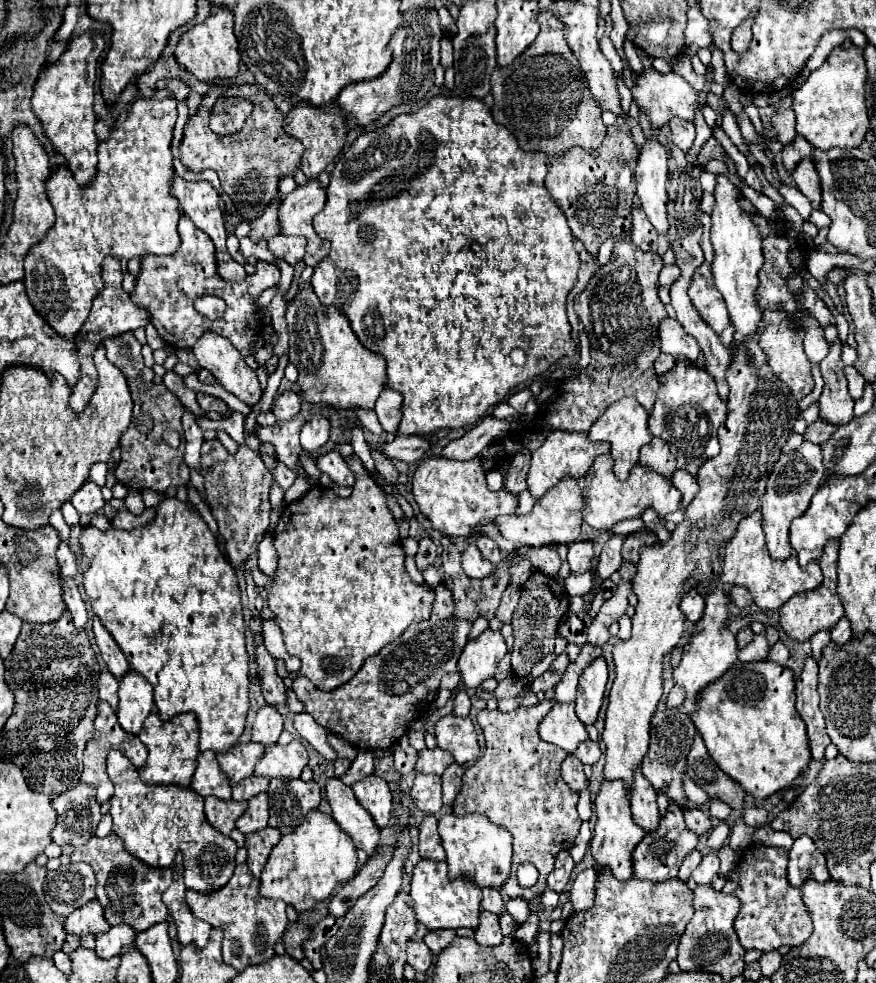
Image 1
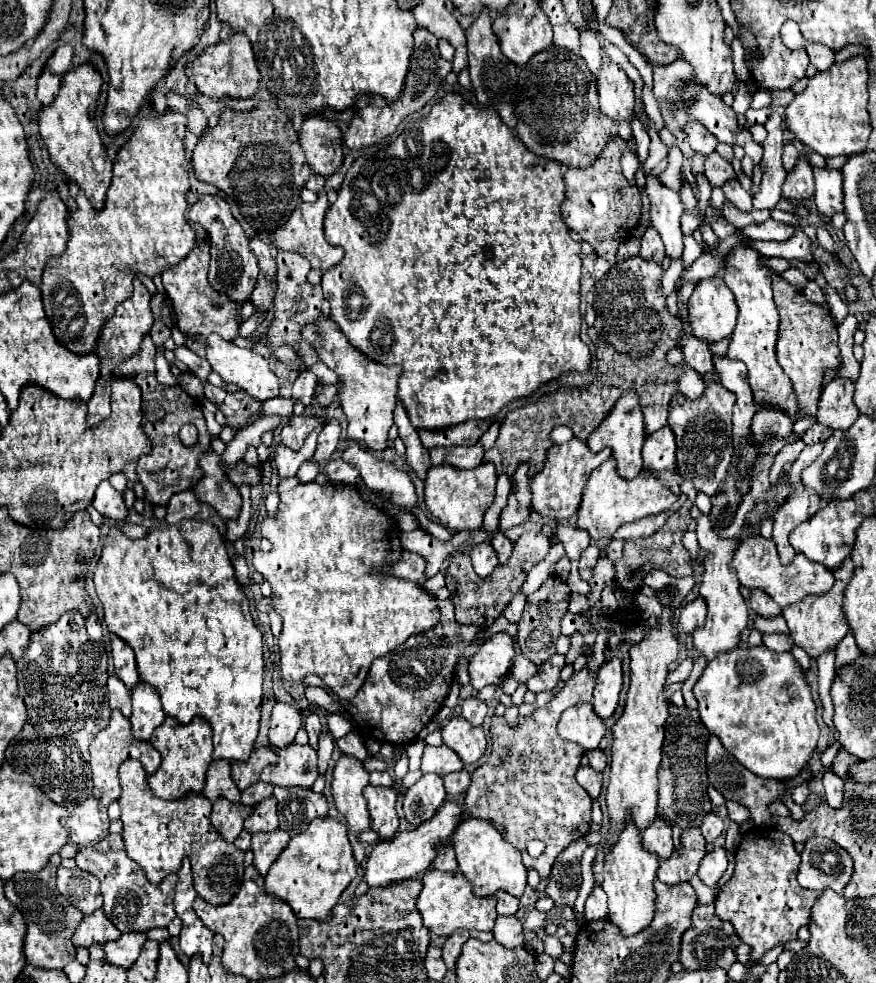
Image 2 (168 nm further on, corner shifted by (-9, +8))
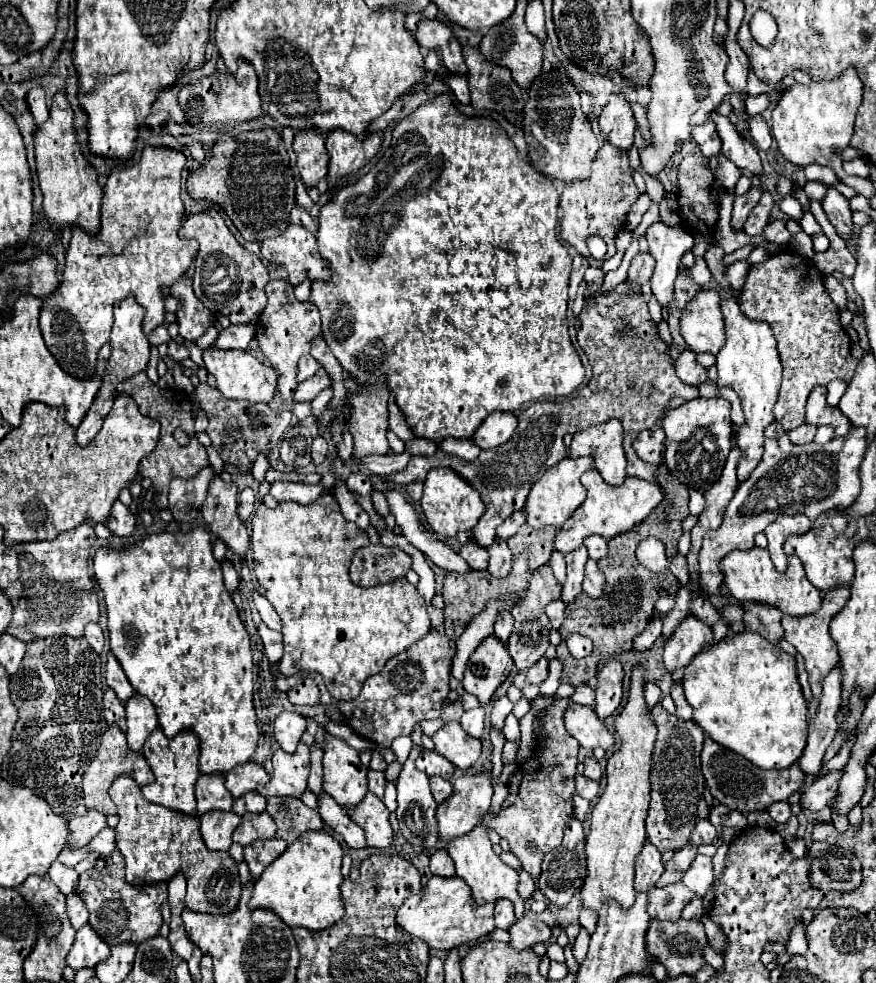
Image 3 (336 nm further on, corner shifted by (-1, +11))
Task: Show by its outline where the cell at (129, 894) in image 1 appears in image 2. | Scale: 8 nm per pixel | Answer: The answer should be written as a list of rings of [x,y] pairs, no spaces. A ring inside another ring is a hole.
[[[109,834],[93,846],[81,846],[75,854],[79,868],[97,874],[103,892],[103,912],[121,932],[147,932],[151,928],[165,928],[173,918],[173,894],[177,874],[169,874],[159,884],[151,884],[141,866],[125,854],[121,834]]]

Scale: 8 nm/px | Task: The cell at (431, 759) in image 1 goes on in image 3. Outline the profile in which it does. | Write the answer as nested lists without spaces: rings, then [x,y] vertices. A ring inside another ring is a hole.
[[[423,751],[419,755],[419,759],[417,759],[417,769],[423,771],[423,773],[427,773],[429,777],[439,775],[439,777],[443,777],[447,781],[451,779],[451,775],[455,771],[455,767],[445,757],[437,755],[435,751]]]

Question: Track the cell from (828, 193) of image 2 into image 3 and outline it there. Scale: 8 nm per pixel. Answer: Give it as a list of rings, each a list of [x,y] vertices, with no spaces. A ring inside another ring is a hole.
[[[827,187],[827,195],[823,197],[823,209],[831,221],[831,225],[835,227],[837,235],[843,241],[849,241],[855,237],[855,225],[851,221],[851,209],[849,209],[849,201],[835,189],[835,187]]]

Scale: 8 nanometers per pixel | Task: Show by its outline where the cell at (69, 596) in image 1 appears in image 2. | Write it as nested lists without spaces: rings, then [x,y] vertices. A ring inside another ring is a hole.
[[[91,612],[91,614],[87,616],[85,626],[87,626],[87,632],[89,632],[89,636],[91,636],[93,640],[97,640],[97,642],[101,642],[101,640],[103,640],[101,622],[99,622],[99,618],[97,618],[97,614],[95,614],[95,612]]]

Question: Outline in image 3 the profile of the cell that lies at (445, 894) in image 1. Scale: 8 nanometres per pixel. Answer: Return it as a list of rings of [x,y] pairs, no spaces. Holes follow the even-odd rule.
[[[431,877],[421,893],[411,895],[397,911],[397,927],[425,941],[431,949],[451,951],[463,945],[481,943],[493,929],[493,905],[477,905],[469,893],[469,885],[459,877]]]

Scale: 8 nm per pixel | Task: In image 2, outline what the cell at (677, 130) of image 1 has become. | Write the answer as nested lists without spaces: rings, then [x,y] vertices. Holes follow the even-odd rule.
[[[689,122],[685,124],[683,132],[687,134],[689,138],[689,144],[695,152],[701,152],[701,154],[711,154],[717,146],[717,138],[713,134],[707,132],[707,128],[701,124],[701,122]]]

